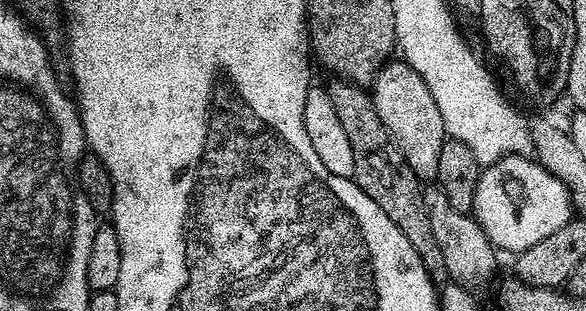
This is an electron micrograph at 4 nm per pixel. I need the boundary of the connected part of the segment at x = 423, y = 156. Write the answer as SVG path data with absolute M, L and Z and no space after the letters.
M390 61L377 72L377 78L371 84L371 94L379 118L383 125L387 125L389 136L405 156L405 165L410 166L421 181L436 180L439 149L443 149L447 136L443 117L439 117L439 105L435 105L427 81L423 81L409 63Z

